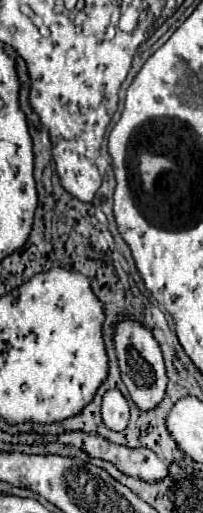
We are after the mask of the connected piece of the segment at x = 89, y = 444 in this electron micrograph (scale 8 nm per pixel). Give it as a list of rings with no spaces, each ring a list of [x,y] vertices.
[[[83,433],[83,449],[91,457],[111,461],[119,471],[149,483],[161,481],[167,475],[167,465],[151,449],[121,447],[109,443],[107,439],[101,439],[101,435],[85,435],[85,433]]]

